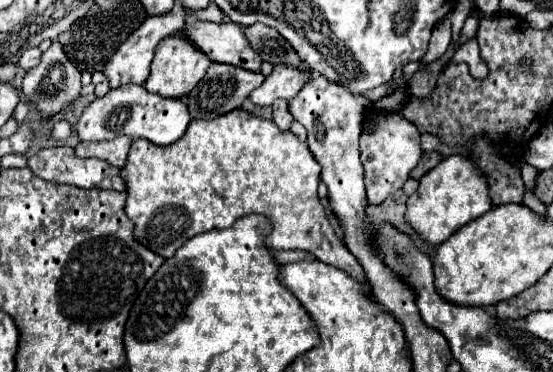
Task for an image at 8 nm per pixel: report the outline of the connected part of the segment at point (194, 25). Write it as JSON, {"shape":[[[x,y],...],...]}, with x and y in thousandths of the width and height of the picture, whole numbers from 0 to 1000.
{"shape":[[[342,54],[324,91],[338,97],[338,108],[345,108],[345,118],[353,118],[353,129],[360,129],[382,167],[421,172],[458,194],[468,194],[472,183],[472,151],[454,129],[454,118],[447,118],[439,75],[425,59],[389,65]]]}

